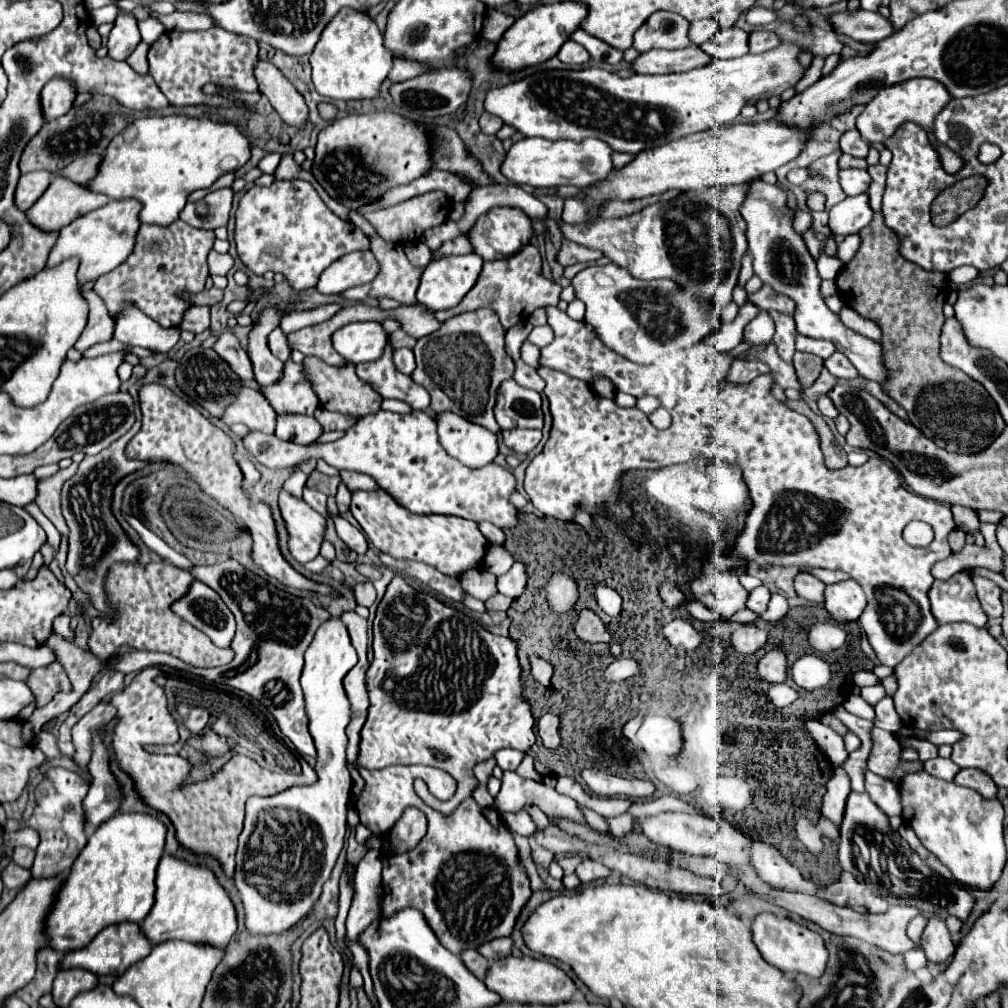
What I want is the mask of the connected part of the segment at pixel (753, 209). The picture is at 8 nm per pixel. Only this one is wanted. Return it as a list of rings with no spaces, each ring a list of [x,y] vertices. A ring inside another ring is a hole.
[[[761,179],[749,183],[747,199],[741,203],[741,215],[749,227],[749,251],[753,255],[753,269],[755,275],[765,283],[771,285],[777,293],[783,293],[795,301],[795,325],[797,333],[813,337],[813,339],[827,339],[833,341],[837,351],[841,351],[859,371],[861,377],[883,383],[887,371],[881,361],[881,345],[871,341],[849,327],[845,327],[833,311],[825,305],[821,297],[821,277],[815,269],[815,259],[809,255],[803,237],[793,231],[793,219],[785,215],[787,209],[787,195],[777,185],[767,185]]]

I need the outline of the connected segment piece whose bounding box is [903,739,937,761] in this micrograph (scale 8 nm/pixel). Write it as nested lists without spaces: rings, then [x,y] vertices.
[[[907,739],[903,747],[915,747],[919,751],[919,759],[927,761],[931,757],[937,757],[937,745],[925,741],[925,739]]]

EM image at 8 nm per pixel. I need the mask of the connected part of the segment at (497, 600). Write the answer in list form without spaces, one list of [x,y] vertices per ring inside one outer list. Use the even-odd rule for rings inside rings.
[[[497,593],[497,595],[493,595],[493,597],[485,603],[485,607],[487,607],[487,609],[493,609],[493,611],[507,611],[507,609],[511,607],[511,598]]]

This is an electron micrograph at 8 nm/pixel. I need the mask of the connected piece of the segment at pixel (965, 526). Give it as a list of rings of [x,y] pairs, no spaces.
[[[953,505],[951,507],[951,511],[956,527],[965,533],[973,535],[975,538],[975,543],[978,546],[984,546],[985,540],[979,531],[980,521],[976,512],[972,509],[959,505]]]

